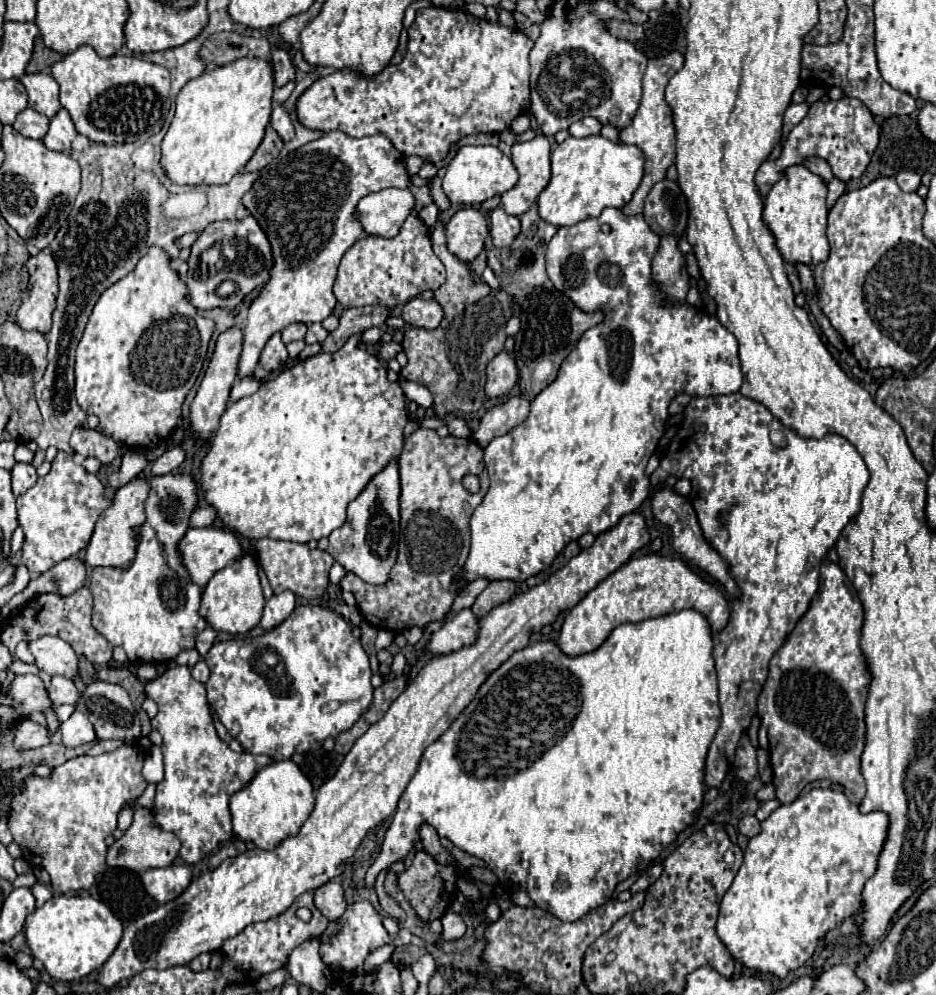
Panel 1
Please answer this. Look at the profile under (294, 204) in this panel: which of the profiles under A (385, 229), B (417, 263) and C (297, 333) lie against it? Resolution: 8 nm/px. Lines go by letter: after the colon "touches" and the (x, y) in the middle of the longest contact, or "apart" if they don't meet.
A: touches (368, 195)
B: touches (338, 268)
C: touches (293, 323)

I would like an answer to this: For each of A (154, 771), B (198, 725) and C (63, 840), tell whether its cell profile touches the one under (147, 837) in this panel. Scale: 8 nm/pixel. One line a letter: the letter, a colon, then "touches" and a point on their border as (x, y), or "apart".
A: apart
B: touches (168, 830)
C: touches (105, 858)

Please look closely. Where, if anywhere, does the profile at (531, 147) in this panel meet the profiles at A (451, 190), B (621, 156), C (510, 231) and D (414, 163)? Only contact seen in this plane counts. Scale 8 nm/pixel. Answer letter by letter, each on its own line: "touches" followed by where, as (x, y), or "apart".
A: touches (518, 177)
B: touches (550, 176)
C: touches (508, 213)
D: apart

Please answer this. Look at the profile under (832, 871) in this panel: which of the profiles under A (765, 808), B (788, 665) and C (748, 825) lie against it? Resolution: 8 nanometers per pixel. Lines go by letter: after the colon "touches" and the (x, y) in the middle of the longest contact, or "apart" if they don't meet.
A: touches (771, 813)
B: touches (850, 800)
C: touches (757, 833)

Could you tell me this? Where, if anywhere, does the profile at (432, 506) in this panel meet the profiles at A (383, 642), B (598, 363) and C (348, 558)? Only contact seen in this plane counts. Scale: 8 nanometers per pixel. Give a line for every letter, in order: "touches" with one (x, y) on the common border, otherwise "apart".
A: touches (387, 629)
B: touches (474, 511)
C: touches (398, 538)

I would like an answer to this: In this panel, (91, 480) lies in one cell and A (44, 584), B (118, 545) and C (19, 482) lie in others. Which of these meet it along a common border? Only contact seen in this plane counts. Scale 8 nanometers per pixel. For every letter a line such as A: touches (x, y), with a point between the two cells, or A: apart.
A: touches (54, 565)
B: touches (96, 521)
C: touches (28, 489)

